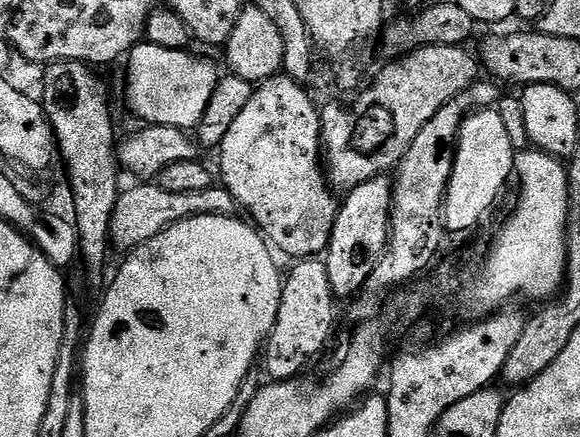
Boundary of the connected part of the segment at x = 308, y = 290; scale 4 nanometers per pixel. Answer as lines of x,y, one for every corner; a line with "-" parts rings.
315,257
297,260
293,266
290,272
285,272
276,325
272,325
270,337
264,344
264,371
274,381
299,378
305,372
302,370
325,349
334,331
336,300
325,262

